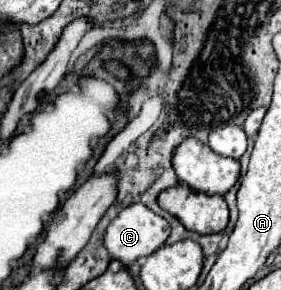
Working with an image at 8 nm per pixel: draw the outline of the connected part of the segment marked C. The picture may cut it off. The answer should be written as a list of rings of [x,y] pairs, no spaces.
[[[136,203],[136,205],[124,207],[118,213],[118,217],[110,221],[110,225],[106,227],[106,233],[104,233],[104,247],[108,249],[112,259],[118,259],[124,265],[130,265],[134,261],[154,253],[166,241],[168,235],[170,235],[168,221],[162,219],[160,215],[156,215],[154,211],[150,211],[148,207],[144,207],[142,203]]]

